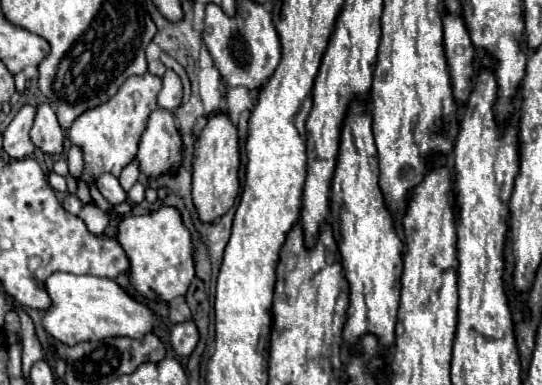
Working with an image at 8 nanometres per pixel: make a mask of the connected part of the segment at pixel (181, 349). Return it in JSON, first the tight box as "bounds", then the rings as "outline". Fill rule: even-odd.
{"bounds":[170,321,198,355],"outline":[[[186,321],[180,325],[174,325],[170,331],[170,343],[172,349],[176,351],[176,355],[190,355],[198,343],[198,329],[194,325],[194,321]]]}

